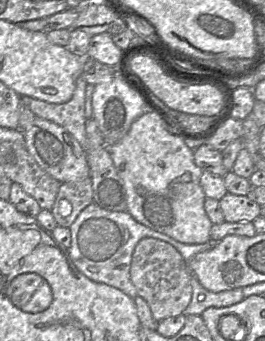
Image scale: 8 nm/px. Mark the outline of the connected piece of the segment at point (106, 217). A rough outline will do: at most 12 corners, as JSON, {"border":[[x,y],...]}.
{"border":[[94,202],[69,229],[67,252],[90,280],[132,299],[134,249],[152,237],[187,265],[219,242],[184,244]]}

